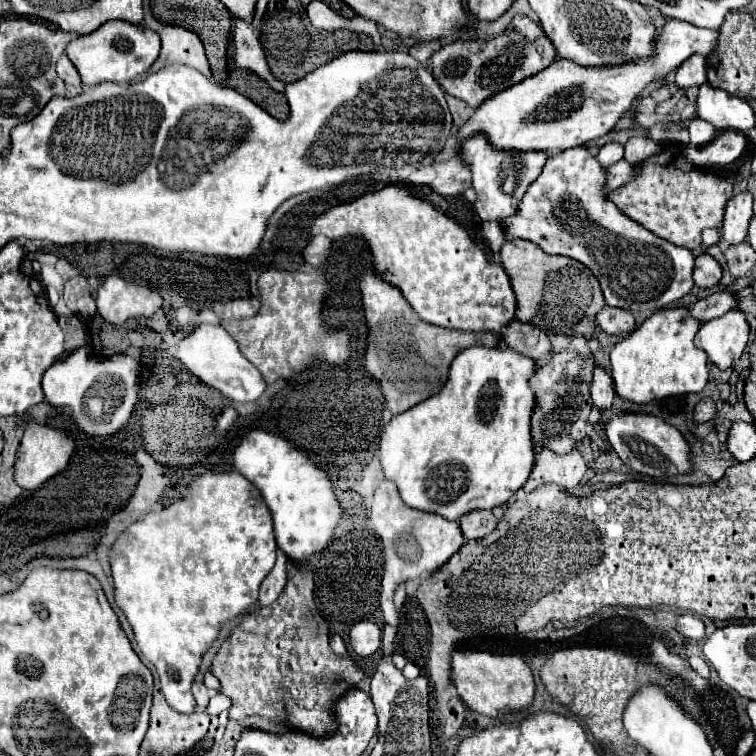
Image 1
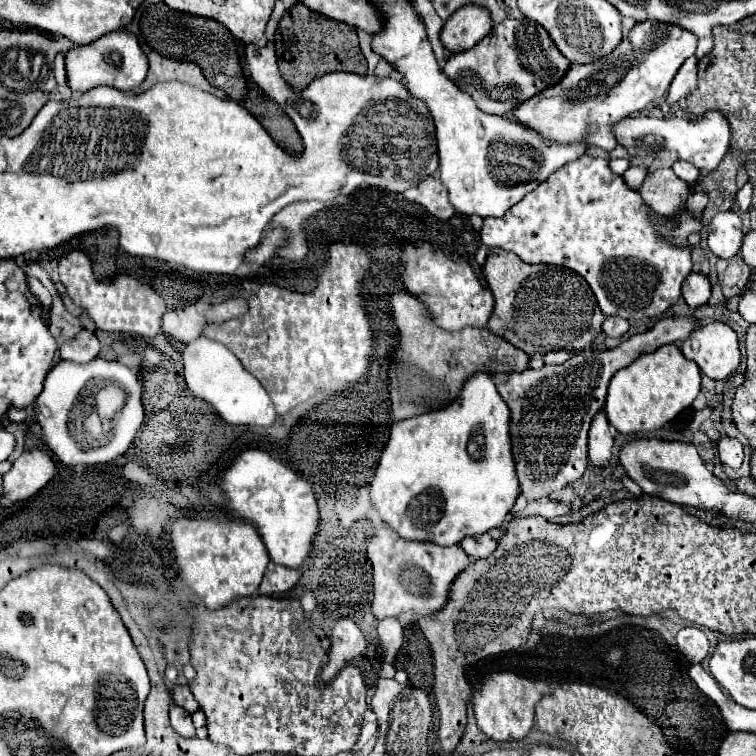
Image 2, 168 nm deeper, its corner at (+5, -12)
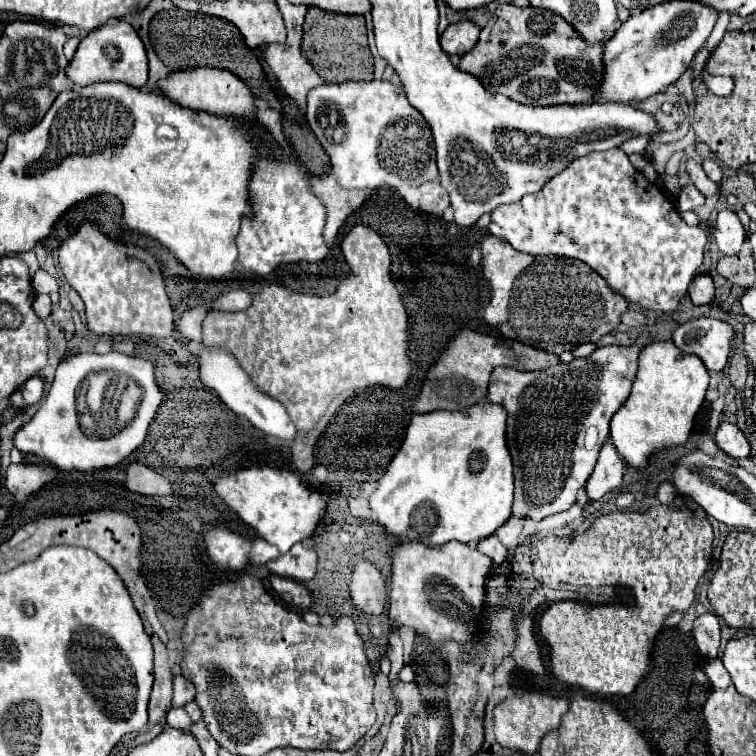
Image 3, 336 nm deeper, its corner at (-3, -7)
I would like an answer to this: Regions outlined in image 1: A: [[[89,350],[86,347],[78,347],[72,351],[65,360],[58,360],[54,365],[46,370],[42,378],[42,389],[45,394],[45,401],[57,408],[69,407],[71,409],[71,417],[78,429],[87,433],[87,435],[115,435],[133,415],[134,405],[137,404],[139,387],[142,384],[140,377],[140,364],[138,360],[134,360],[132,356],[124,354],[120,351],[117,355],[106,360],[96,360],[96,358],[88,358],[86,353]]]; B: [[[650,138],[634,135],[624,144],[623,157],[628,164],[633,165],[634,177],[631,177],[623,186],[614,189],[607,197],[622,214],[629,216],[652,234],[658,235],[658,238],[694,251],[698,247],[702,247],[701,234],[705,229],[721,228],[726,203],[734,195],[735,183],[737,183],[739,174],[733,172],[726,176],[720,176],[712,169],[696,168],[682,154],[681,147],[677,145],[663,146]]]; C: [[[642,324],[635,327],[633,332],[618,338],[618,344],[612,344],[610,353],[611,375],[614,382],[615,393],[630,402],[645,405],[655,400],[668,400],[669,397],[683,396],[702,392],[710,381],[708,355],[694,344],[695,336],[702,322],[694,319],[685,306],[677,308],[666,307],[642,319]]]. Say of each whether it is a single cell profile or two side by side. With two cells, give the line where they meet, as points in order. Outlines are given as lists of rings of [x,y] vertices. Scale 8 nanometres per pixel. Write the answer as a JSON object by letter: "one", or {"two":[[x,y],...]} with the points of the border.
{"A":"one","B":{"two":[[664,146],[658,152],[645,157],[633,165]]},"C":"one"}

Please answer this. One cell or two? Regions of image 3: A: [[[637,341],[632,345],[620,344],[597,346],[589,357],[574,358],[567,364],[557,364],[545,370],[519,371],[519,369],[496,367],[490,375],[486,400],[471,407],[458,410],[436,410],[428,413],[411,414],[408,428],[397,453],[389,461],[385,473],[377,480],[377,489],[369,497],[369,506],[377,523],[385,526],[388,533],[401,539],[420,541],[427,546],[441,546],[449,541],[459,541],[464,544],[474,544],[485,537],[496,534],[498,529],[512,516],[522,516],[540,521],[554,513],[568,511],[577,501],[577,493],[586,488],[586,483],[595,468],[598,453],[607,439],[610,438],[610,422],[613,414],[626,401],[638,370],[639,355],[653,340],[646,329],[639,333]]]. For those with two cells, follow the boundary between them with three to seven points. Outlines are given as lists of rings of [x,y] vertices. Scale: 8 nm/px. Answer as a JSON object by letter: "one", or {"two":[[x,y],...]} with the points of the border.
{"A":{"two":[[486,400],[497,402],[504,409],[506,415],[505,438],[513,467],[512,515]]}}

